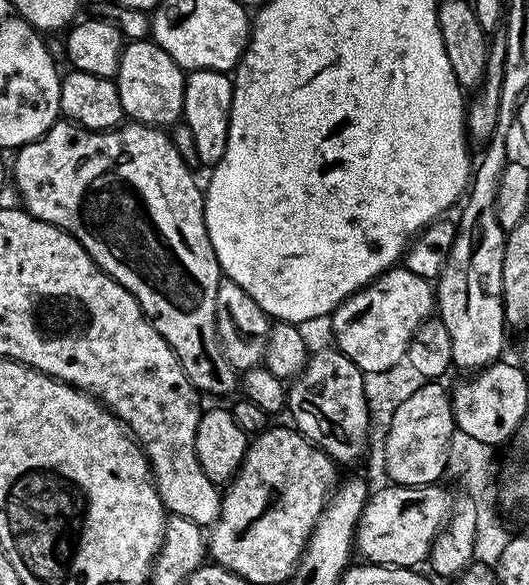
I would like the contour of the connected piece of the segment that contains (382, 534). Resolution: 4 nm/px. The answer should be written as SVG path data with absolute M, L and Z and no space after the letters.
M387 483L384 489L377 488L370 494L367 505L356 527L354 548L357 553L372 565L393 565L397 569L415 569L426 562L431 555L431 545L435 537L445 528L453 512L452 494L442 489L442 484L434 485L396 485Z

